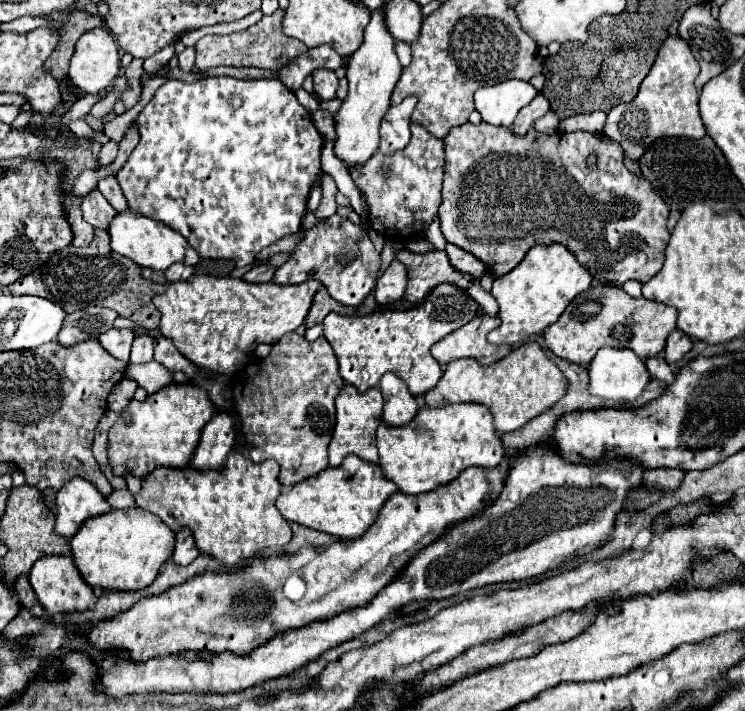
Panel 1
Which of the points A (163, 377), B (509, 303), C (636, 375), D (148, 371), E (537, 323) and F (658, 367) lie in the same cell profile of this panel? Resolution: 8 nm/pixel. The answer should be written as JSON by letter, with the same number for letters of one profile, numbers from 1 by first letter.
{"A":1,"B":2,"C":3,"D":1,"E":2,"F":4}

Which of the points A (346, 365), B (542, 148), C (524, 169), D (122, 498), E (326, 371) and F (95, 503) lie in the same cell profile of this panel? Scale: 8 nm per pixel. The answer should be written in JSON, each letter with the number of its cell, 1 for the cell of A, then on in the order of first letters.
{"A":1,"B":2,"C":2,"D":3,"E":4,"F":5}

